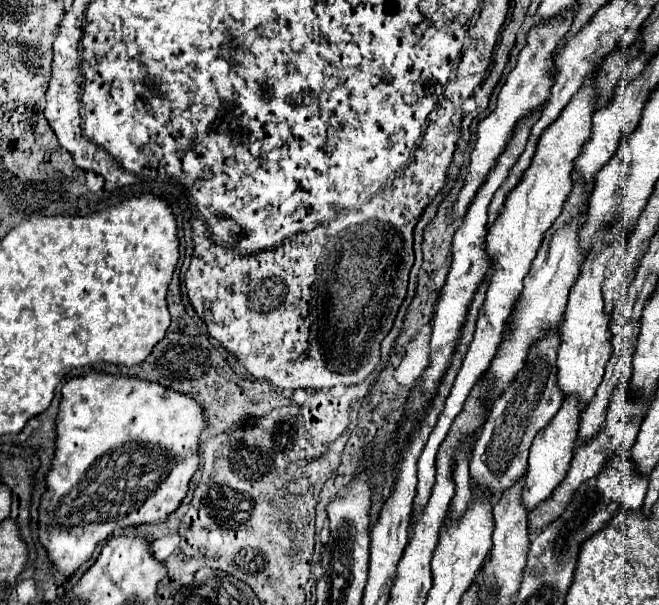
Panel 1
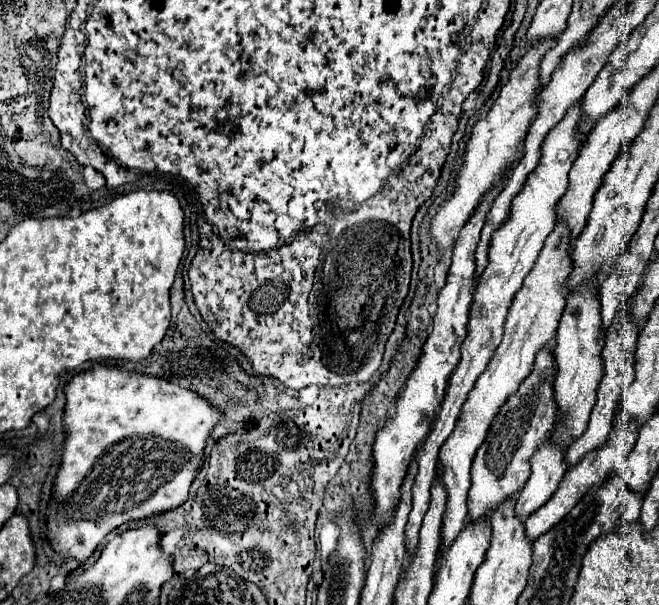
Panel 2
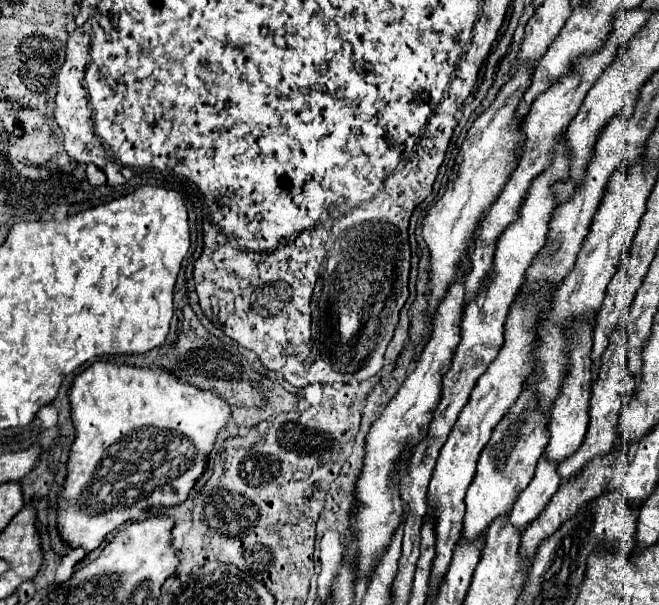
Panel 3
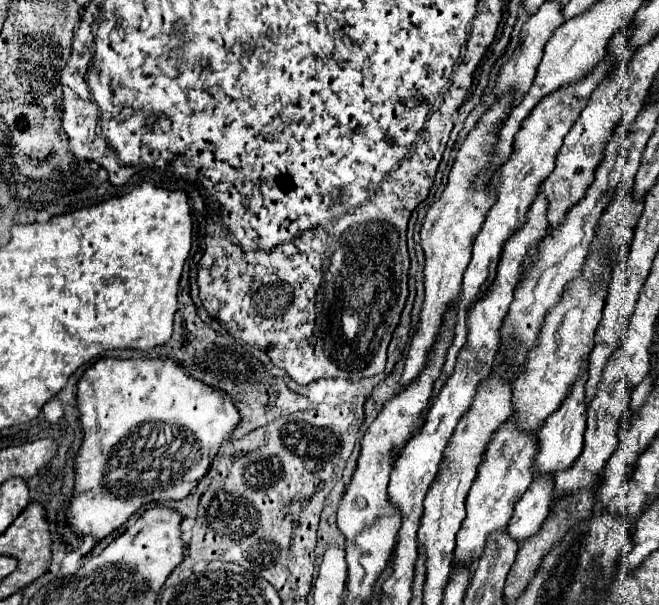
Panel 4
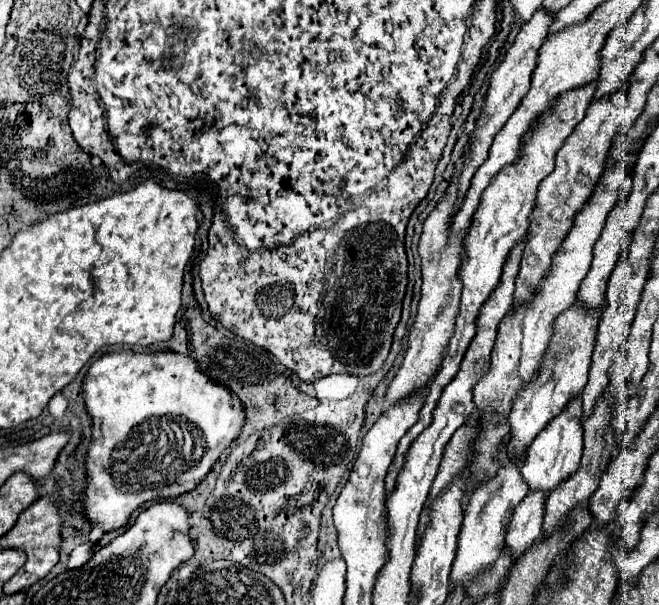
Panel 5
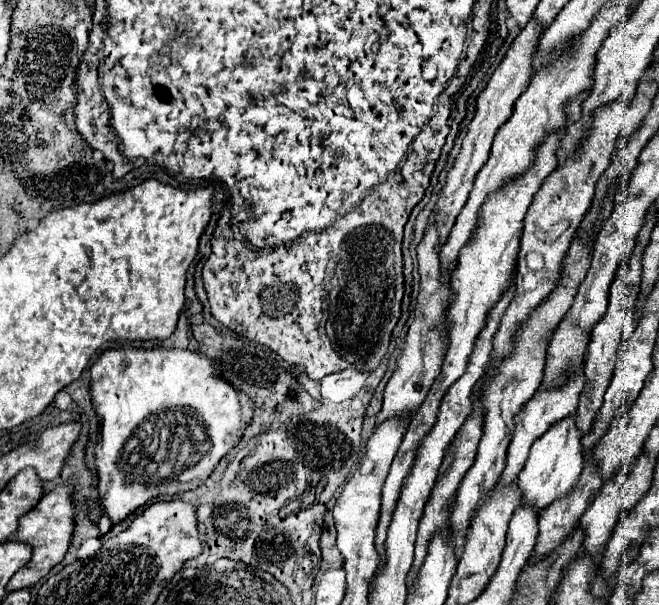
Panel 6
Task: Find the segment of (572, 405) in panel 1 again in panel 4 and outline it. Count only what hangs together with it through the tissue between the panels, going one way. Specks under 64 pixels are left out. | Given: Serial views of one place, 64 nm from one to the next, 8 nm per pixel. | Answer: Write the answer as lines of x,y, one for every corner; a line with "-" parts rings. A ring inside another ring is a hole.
546,480
544,484
530,484
524,496
516,502
514,514
508,524
508,534
518,544
538,534
544,520
548,518
548,500
552,500
552,484
554,480

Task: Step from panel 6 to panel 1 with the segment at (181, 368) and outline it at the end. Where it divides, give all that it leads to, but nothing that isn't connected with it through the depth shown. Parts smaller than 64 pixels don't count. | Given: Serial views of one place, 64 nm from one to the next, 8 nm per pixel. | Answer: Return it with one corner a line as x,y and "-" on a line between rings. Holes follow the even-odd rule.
104,372
70,378
62,386
62,402
56,418
56,456
46,476
46,492
38,510
40,542
48,550
56,570
68,578
118,528
164,522
188,494
190,478
200,464
198,446
204,430
206,416
200,402
158,382

